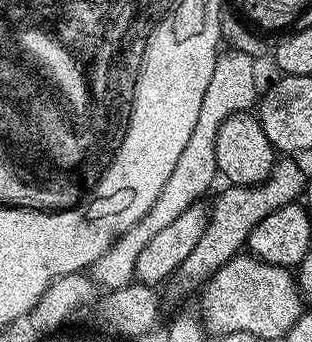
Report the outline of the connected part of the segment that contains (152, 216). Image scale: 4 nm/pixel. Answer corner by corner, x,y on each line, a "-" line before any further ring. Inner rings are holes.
226,49
218,53
215,60
215,72
211,72
211,84
207,84
207,92
203,96
203,104
199,108
199,117
195,119
195,129
191,131
191,137
187,139
187,145
179,156
179,164
175,164
175,172
167,176
167,184
163,184
163,192
147,208
147,212
123,236
119,236
99,256
91,267
91,277
98,287
106,291
122,290
134,285
135,260
139,260
139,252
153,239
154,236
167,224
172,224
178,216
183,216
191,204
200,201
213,186
213,181
218,181
217,161
215,160
215,136
219,136
219,128
223,120
227,120
232,114
249,112
258,105
259,88
257,90
257,66
254,58
245,52
234,49

